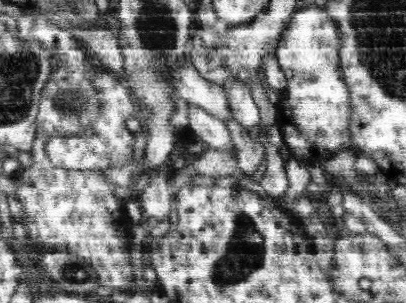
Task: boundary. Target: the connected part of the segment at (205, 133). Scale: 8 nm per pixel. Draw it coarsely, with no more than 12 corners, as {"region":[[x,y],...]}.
{"region":[[189,107],[189,126],[210,149],[232,150],[227,125]]}

